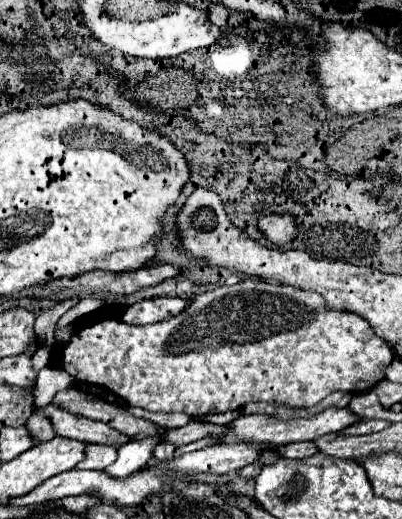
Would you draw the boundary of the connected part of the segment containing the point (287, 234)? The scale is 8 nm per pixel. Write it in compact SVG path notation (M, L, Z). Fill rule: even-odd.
M267 215L259 221L259 227L267 235L267 239L271 239L271 243L277 247L289 243L297 235L295 223L289 215Z

